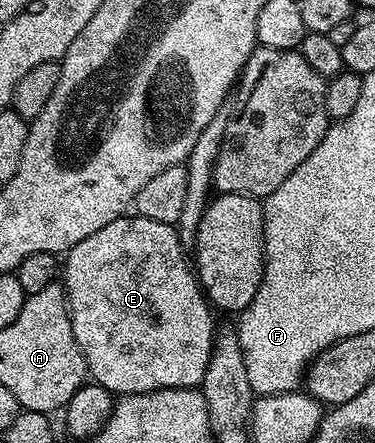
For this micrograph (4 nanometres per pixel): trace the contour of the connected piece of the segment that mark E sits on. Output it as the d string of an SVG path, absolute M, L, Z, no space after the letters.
M125 214L114 218L114 222L102 226L102 230L90 234L90 238L82 238L82 242L78 242L78 246L74 246L66 253L62 260L62 283L64 295L68 298L68 313L74 330L74 342L78 342L78 350L82 350L82 358L88 367L88 376L107 392L122 397L146 394L163 388L196 388L203 385L206 366L210 362L212 353L212 344L216 340L218 324L212 321L213 309L201 289L199 279L190 263L189 253L180 240L175 223L146 218L139 214Z

